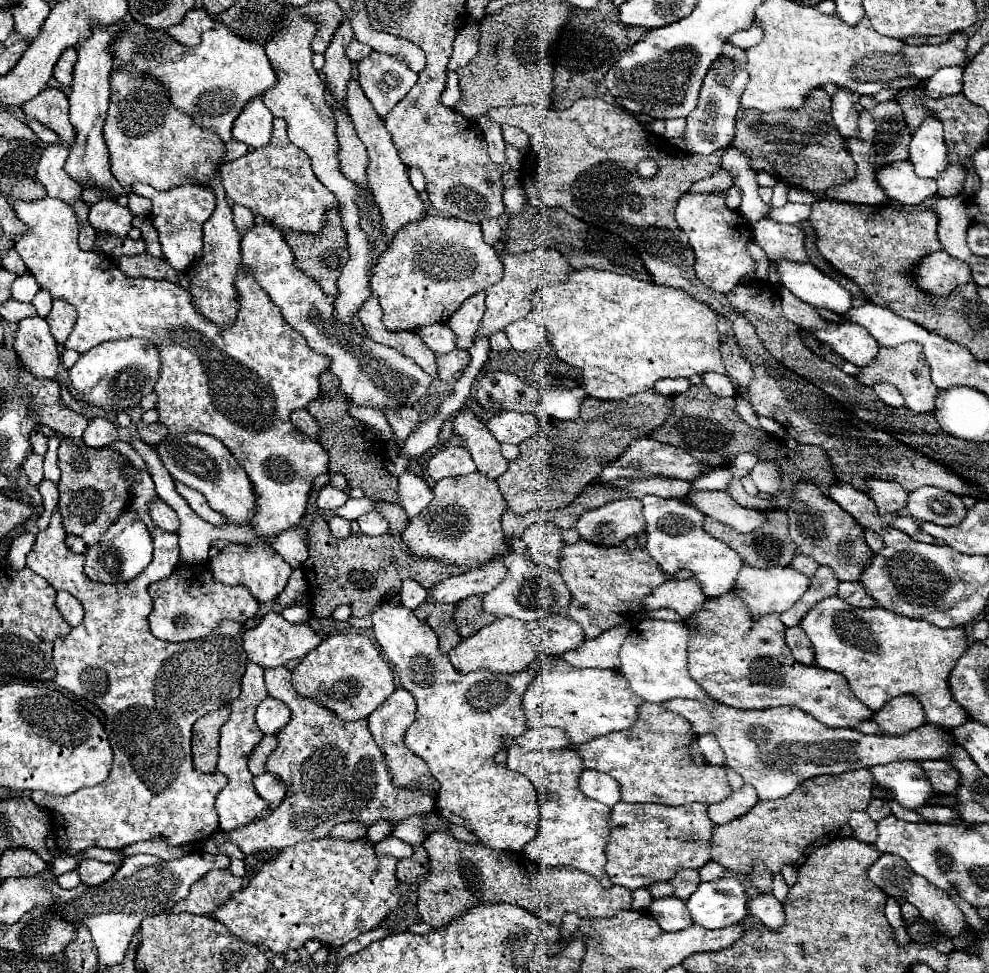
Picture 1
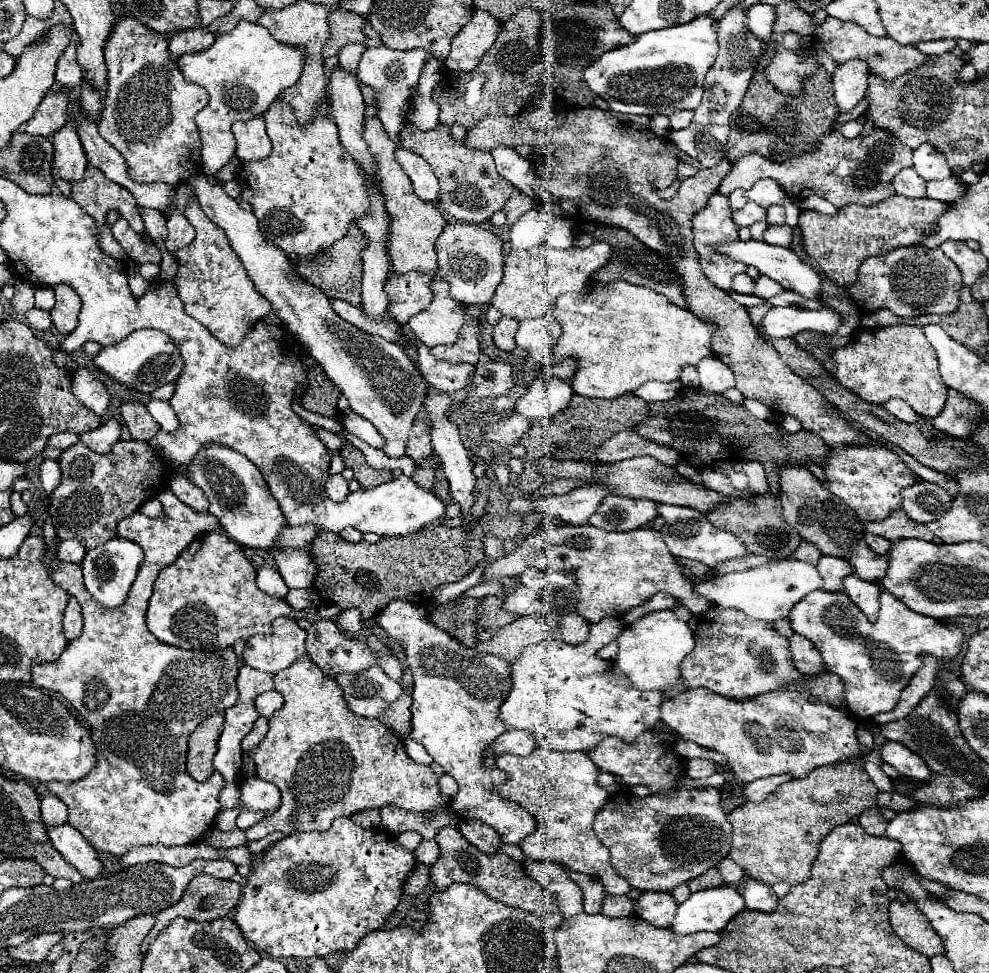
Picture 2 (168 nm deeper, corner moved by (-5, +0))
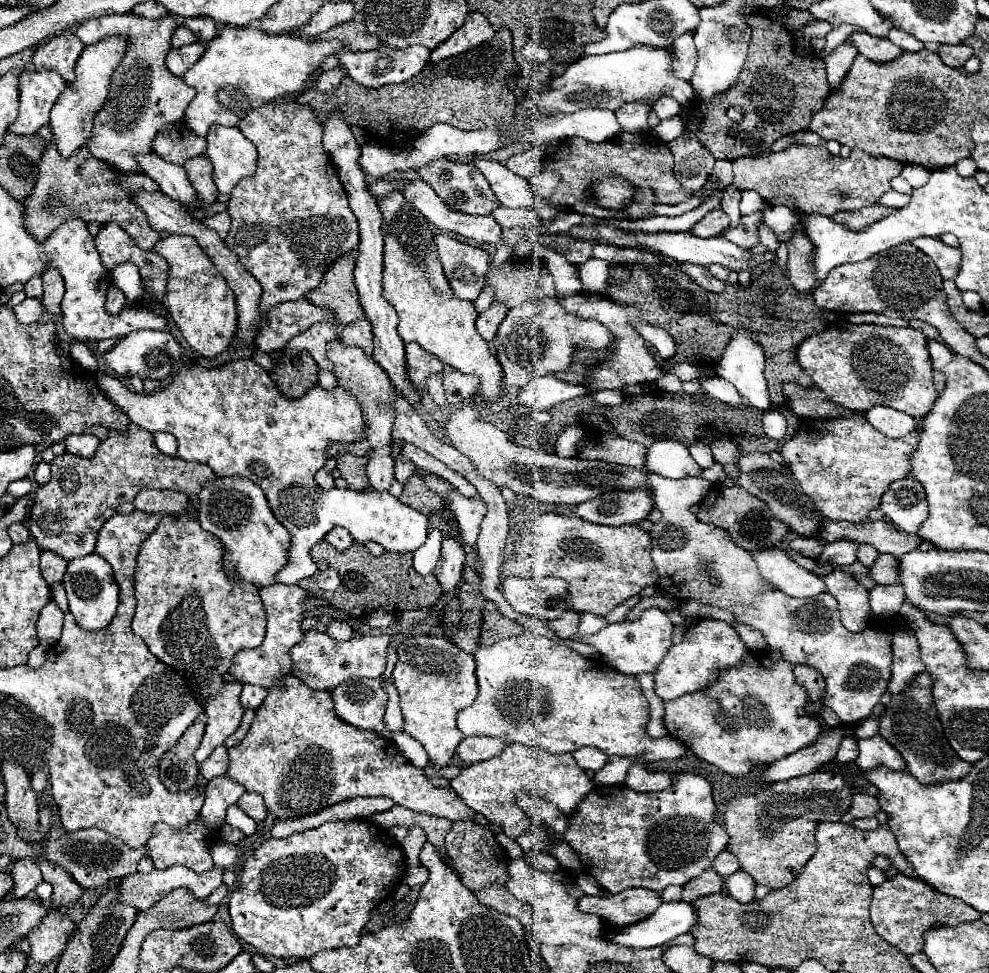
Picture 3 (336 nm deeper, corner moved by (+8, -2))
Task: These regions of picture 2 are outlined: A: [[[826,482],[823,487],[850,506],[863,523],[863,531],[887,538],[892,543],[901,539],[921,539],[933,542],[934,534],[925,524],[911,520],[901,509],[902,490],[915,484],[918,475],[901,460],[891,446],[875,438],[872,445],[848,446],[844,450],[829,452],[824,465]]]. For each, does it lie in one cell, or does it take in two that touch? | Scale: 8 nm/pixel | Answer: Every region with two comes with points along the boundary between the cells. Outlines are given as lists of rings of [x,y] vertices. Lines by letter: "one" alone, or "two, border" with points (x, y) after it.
A: two, border (900, 509), (894, 509), (880, 520), (866, 521), (863, 524)

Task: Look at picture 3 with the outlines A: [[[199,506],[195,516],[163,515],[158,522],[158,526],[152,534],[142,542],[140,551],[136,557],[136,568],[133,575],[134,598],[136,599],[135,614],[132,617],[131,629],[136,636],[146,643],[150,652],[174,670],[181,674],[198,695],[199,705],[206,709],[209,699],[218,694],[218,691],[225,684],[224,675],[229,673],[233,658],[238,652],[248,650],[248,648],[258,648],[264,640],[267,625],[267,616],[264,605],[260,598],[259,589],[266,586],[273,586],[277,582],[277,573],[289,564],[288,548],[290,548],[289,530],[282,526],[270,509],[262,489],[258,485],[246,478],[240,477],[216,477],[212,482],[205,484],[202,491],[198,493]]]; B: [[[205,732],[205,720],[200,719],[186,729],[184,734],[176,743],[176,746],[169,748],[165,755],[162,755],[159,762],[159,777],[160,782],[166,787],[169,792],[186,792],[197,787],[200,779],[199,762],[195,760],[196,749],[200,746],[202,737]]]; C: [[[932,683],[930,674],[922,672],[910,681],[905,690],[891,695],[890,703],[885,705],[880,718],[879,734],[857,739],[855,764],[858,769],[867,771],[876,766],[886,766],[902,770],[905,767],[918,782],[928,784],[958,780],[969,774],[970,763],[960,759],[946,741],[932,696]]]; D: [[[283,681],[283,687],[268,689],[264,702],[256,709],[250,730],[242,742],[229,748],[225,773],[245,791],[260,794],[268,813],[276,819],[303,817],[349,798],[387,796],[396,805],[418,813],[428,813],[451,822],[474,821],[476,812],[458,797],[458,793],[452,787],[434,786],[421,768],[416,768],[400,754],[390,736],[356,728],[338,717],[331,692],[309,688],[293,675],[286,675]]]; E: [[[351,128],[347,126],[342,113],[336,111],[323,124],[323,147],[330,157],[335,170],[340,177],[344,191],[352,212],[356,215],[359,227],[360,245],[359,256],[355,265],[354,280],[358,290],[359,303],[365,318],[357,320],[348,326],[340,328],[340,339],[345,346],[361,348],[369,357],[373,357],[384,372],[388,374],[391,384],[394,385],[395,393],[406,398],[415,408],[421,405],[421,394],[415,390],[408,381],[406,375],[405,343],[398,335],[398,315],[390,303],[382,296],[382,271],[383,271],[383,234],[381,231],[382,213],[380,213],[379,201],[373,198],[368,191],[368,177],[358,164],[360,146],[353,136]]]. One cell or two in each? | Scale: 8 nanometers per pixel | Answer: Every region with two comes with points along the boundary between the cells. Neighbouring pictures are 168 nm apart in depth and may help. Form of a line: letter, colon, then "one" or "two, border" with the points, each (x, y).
A: two, border (196, 515), (199, 524), (221, 544), (225, 574), (234, 581), (247, 581), (259, 588)
B: one
C: two, border (879, 732), (900, 755), (905, 766)
D: one
E: two, border (365, 316), (371, 326), (373, 335), (373, 356)

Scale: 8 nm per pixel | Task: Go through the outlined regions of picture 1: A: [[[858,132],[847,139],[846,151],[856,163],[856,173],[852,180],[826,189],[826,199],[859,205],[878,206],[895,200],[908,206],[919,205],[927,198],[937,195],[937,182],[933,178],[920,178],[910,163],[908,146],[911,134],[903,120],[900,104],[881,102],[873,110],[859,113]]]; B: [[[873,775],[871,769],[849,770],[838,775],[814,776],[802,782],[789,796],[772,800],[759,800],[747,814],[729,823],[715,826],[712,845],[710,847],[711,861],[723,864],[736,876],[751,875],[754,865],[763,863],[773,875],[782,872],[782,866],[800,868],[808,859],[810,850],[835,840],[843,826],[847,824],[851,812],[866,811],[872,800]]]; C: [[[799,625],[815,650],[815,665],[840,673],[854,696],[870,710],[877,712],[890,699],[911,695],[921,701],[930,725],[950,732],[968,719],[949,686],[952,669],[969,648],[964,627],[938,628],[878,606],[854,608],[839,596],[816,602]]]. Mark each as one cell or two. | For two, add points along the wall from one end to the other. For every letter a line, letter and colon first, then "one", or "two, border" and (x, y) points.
A: two, border (908, 159), (889, 163), (882, 166), (875, 173), (877, 182), (889, 199)
B: one
C: one

